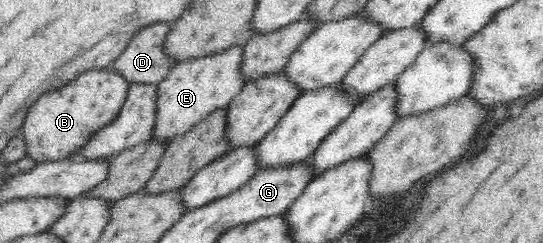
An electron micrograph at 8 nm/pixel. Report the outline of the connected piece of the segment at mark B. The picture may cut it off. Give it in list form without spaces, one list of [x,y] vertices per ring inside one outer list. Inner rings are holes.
[[[87,71],[65,87],[43,93],[27,111],[21,127],[21,139],[29,159],[35,163],[63,160],[75,153],[87,138],[110,122],[125,101],[129,83],[111,71]]]

